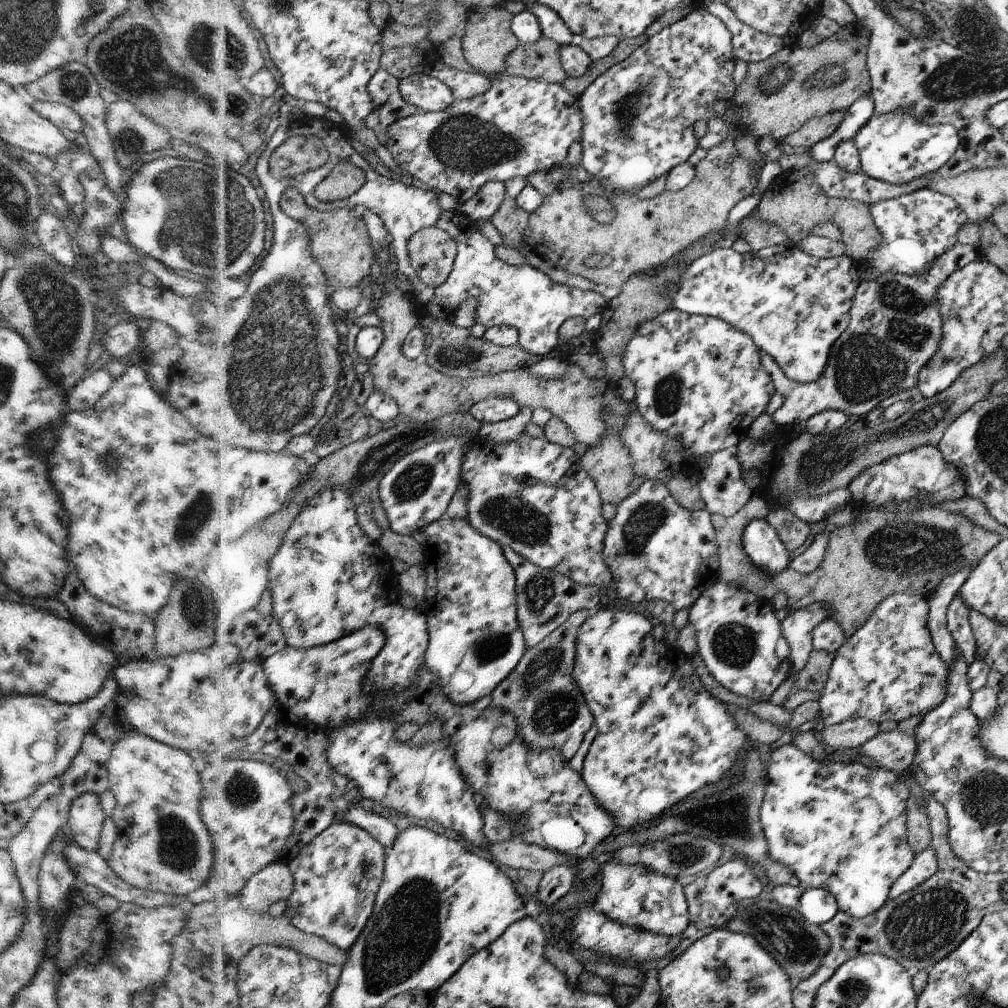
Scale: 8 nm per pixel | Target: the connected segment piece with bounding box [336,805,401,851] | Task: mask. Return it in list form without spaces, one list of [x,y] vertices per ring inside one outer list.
[[[351,806],[346,812],[338,812],[336,820],[340,822],[350,822],[356,824],[364,830],[368,830],[376,840],[379,840],[387,851],[394,848],[398,836],[400,836],[400,828],[396,826],[395,818],[386,818],[378,812],[370,812],[362,808],[362,806]]]

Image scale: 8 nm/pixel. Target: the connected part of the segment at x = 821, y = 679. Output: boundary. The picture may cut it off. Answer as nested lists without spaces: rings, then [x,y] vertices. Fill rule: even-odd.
[[[813,648],[810,657],[806,661],[805,668],[800,670],[797,676],[796,688],[799,691],[821,692],[834,664],[835,653],[829,653],[824,649]]]

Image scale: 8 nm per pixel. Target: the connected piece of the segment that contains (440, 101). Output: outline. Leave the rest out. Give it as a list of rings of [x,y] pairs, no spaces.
[[[430,73],[405,78],[401,91],[410,104],[428,113],[446,110],[457,101],[455,90]]]

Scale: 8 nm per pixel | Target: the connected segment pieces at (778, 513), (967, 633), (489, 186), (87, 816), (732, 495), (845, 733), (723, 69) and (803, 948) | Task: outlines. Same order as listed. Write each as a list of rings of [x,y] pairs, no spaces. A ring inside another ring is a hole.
[[[786,509],[770,510],[766,520],[776,530],[790,552],[802,548],[812,534],[812,526]]]
[[[959,594],[952,599],[947,610],[948,630],[968,668],[977,660],[977,642],[970,624],[971,611]]]
[[[489,180],[470,201],[459,208],[472,221],[489,220],[506,197],[505,183]]]
[[[88,791],[72,801],[67,829],[78,846],[89,852],[96,851],[105,817],[100,795]]]
[[[728,448],[706,455],[706,460],[699,464],[699,470],[695,473],[696,480],[700,487],[702,500],[710,514],[731,518],[750,500],[752,491],[742,480],[741,470],[741,464],[736,458],[735,448]]]
[[[862,717],[835,725],[825,725],[818,736],[828,750],[835,750],[859,747],[878,733],[878,725]]]
[[[700,5],[692,9],[684,18],[678,22],[663,28],[658,34],[651,36],[640,48],[637,48],[626,60],[611,66],[602,73],[584,92],[578,97],[583,113],[583,134],[579,142],[582,145],[582,160],[580,162],[581,172],[587,178],[596,178],[605,186],[605,193],[620,191],[621,193],[637,192],[659,176],[666,174],[681,162],[686,162],[699,148],[699,139],[696,138],[693,126],[697,120],[707,120],[720,117],[732,106],[737,86],[734,80],[735,72],[734,40],[731,38],[730,28],[720,17],[713,15],[711,11]]]
[[[752,900],[748,907],[741,905],[725,928],[736,934],[750,934],[752,930],[756,942],[770,952],[780,968],[788,974],[793,988],[814,975],[830,950],[830,938],[820,929],[820,925],[807,922],[796,908],[782,907],[775,901]]]

